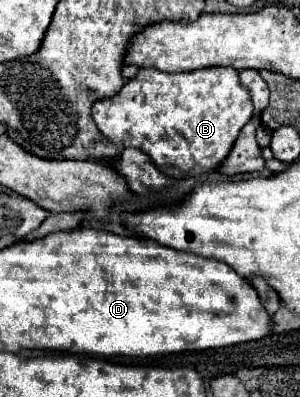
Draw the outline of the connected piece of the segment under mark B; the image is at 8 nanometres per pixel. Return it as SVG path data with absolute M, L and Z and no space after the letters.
M141 68L135 78L131 78L119 94L113 98L103 98L93 104L93 120L97 128L117 146L139 148L149 154L157 168L171 178L193 178L201 174L211 174L229 156L239 132L253 116L253 104L249 92L239 82L239 72L233 68L201 68L183 74L165 74L153 68Z

